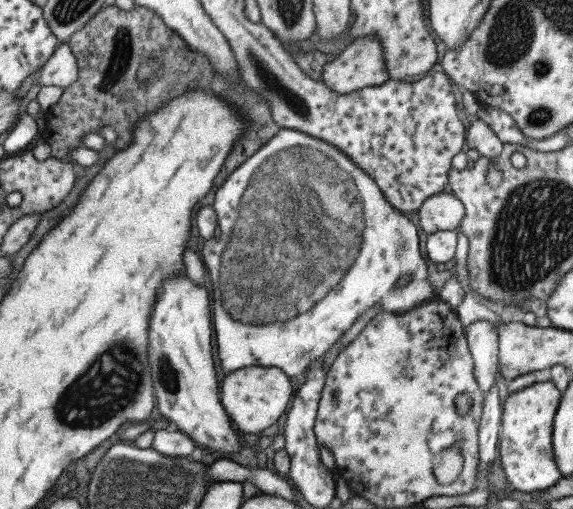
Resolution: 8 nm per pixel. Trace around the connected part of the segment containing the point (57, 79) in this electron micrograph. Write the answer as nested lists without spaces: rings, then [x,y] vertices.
[[[59,43],[47,62],[37,72],[39,87],[59,86],[67,88],[77,80],[76,60],[66,43]]]

